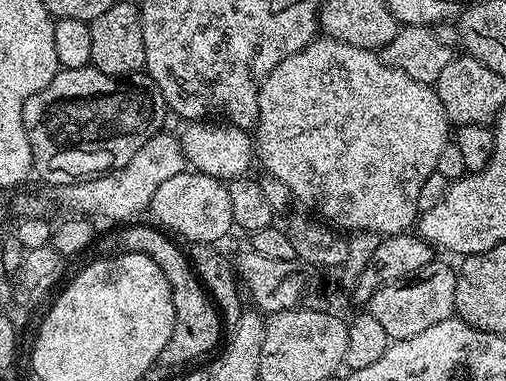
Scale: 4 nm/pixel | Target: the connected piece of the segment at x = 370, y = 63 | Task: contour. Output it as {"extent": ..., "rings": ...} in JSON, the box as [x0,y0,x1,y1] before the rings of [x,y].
{"extent":[254,35,450,237],"rings":[[[320,35],[306,47],[302,47],[302,51],[282,59],[282,63],[278,63],[278,67],[274,67],[274,71],[270,71],[270,75],[264,77],[264,80],[260,82],[256,102],[258,103],[258,119],[254,126],[254,144],[258,161],[265,165],[264,169],[269,174],[276,176],[288,187],[293,200],[298,205],[300,203],[305,206],[303,207],[305,210],[319,213],[325,222],[341,230],[377,233],[381,237],[407,232],[411,228],[410,223],[417,222],[419,188],[431,173],[436,172],[438,155],[442,155],[442,147],[450,144],[450,122],[433,86],[418,83],[410,79],[410,75],[392,69],[371,49],[354,47],[350,43],[333,41],[327,35]]]}

